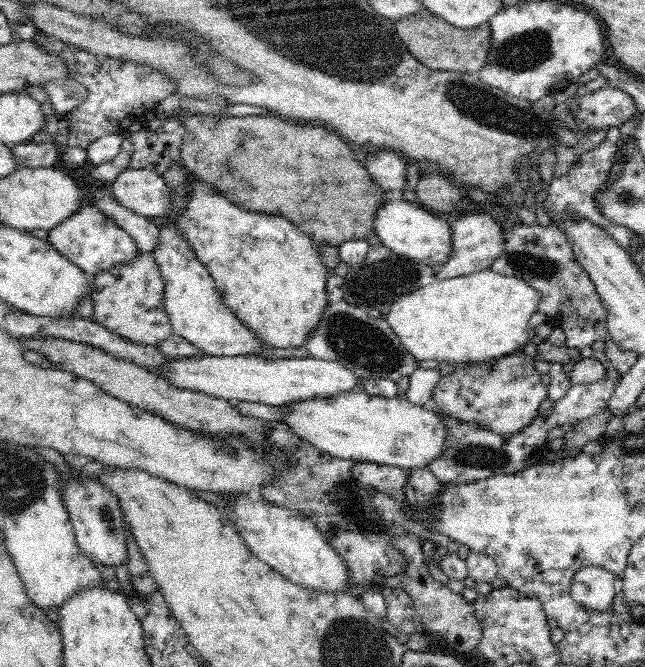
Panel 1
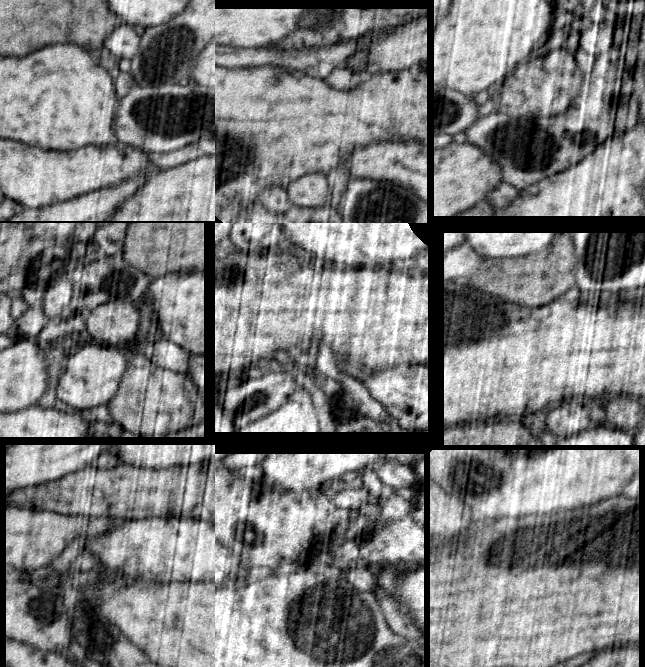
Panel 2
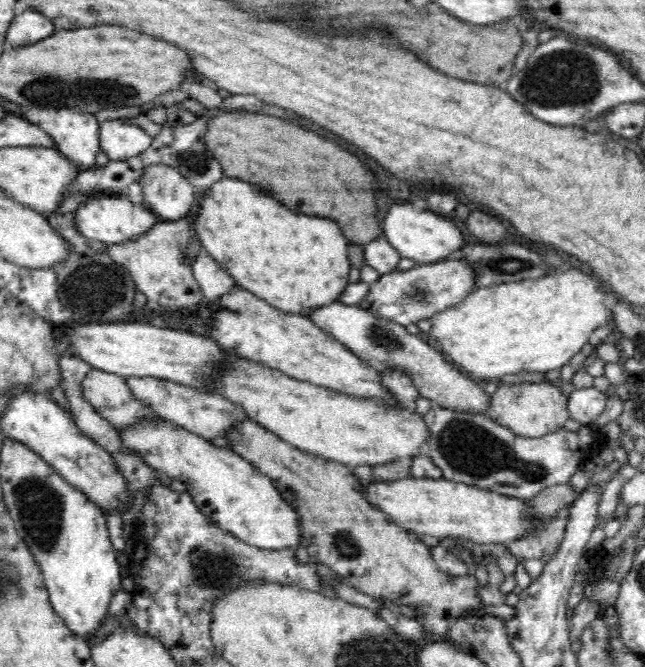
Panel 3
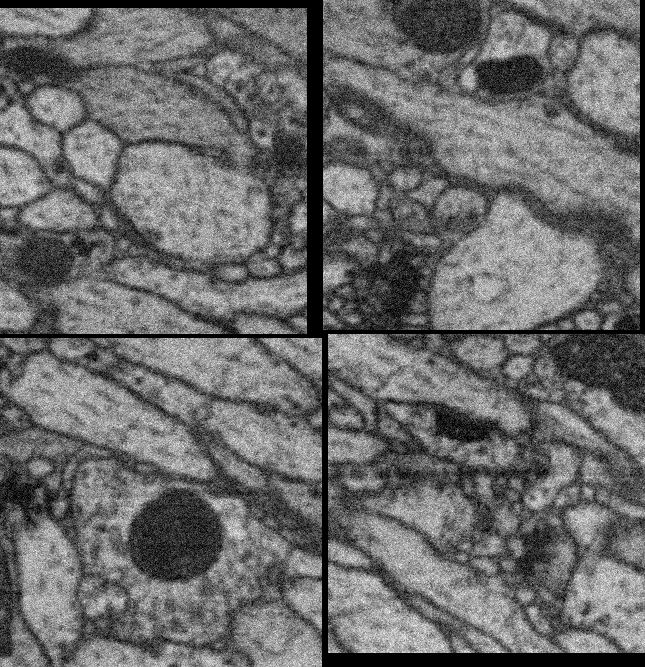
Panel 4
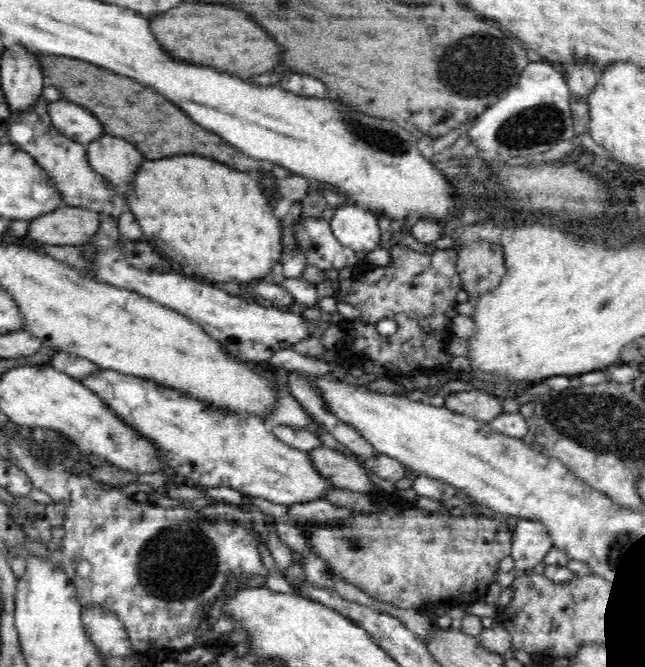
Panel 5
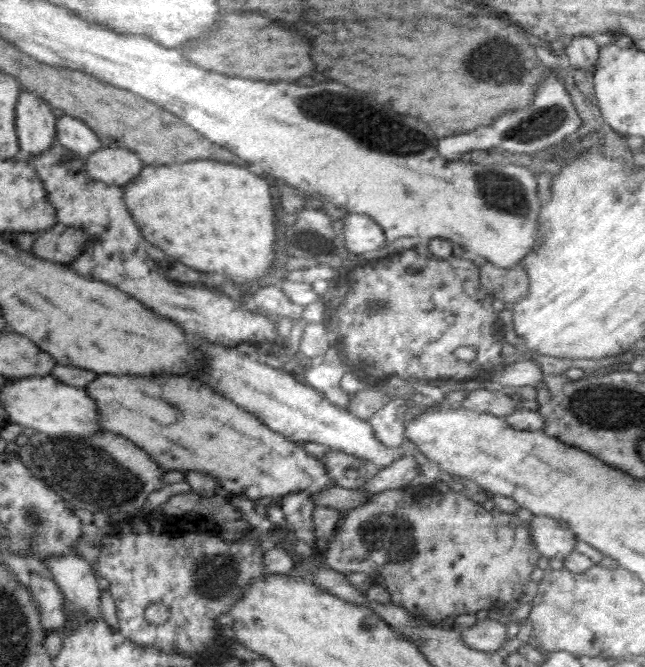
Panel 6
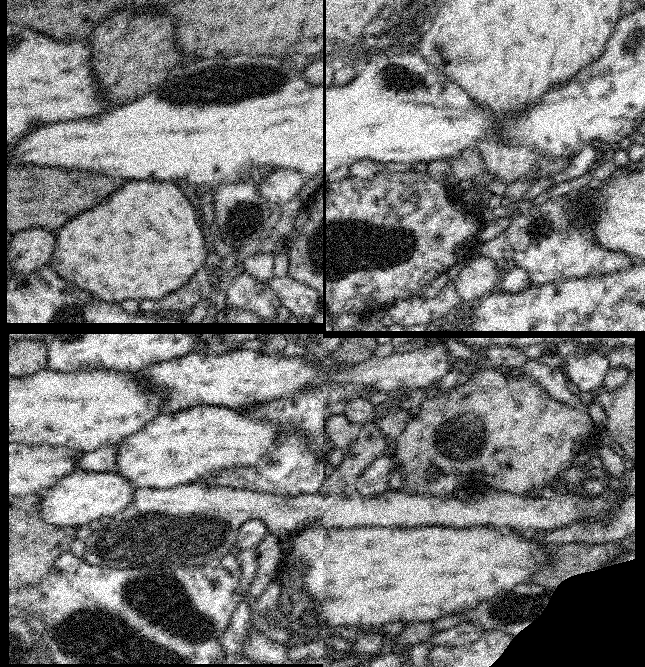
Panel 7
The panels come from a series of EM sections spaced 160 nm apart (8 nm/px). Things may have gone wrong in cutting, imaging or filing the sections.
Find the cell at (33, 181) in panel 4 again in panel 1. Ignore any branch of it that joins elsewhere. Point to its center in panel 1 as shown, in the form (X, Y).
(93, 241)

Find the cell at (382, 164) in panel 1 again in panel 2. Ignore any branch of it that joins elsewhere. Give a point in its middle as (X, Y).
(571, 418)

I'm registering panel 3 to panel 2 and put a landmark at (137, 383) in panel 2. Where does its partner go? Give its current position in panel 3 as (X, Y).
(160, 255)

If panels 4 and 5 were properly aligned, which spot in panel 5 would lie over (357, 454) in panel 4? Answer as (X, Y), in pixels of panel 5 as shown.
(355, 503)

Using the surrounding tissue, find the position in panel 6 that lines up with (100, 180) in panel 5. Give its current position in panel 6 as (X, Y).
(118, 195)

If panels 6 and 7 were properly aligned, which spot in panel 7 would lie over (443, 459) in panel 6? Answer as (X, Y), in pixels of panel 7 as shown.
(461, 346)

